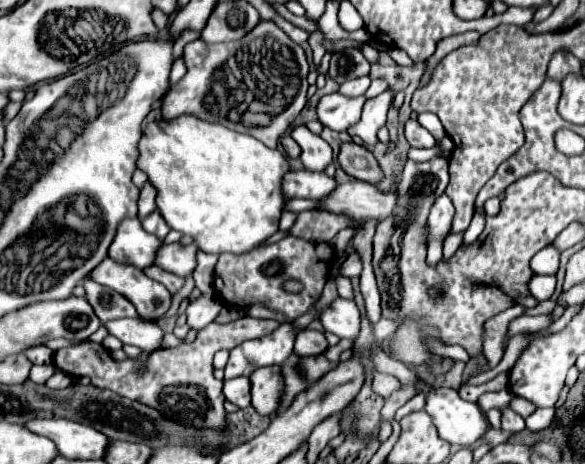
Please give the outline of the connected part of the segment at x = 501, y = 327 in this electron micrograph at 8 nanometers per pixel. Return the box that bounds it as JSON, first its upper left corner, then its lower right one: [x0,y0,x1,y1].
[475,304,526,374]

